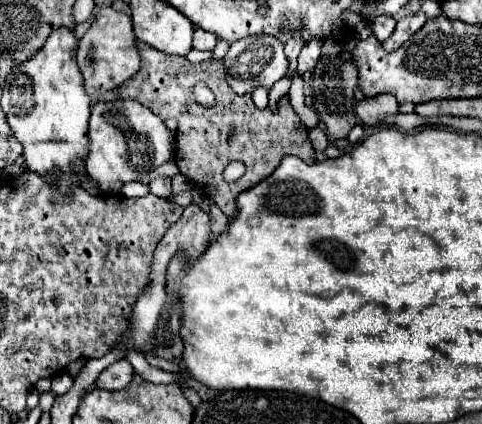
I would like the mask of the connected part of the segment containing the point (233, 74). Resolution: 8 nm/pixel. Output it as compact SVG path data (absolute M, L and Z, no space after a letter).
M259 34L259 36L249 36L243 38L235 44L231 44L229 52L223 58L225 64L225 72L227 72L227 82L231 86L231 90L235 94L247 94L253 92L257 86L263 88L271 88L277 80L281 80L287 72L287 56L283 52L283 44L277 38L269 38L267 34Z

